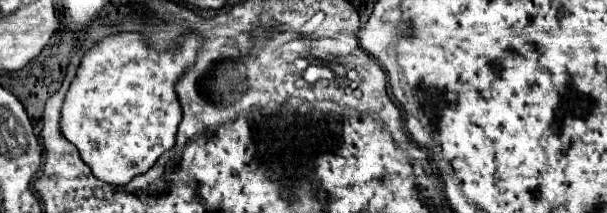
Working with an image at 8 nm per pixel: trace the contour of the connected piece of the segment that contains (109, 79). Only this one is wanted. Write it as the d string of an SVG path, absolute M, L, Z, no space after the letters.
M122 32L104 38L84 56L78 74L66 94L60 126L64 136L78 148L82 160L90 166L96 178L114 186L128 184L134 176L148 172L154 166L154 162L174 146L176 130L182 118L174 84L178 82L182 72L194 64L198 48L200 48L200 40L194 34L186 34L180 40L176 52L160 54L146 48L140 34Z

